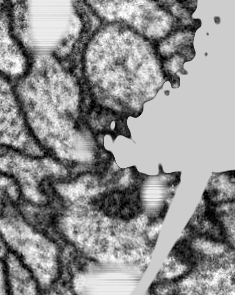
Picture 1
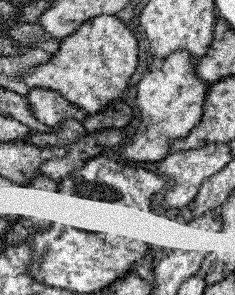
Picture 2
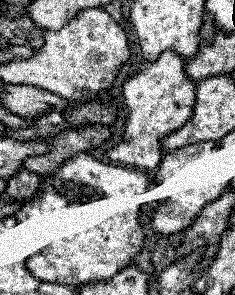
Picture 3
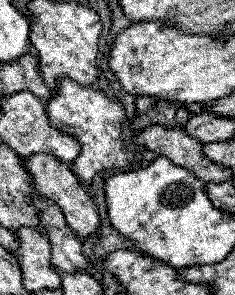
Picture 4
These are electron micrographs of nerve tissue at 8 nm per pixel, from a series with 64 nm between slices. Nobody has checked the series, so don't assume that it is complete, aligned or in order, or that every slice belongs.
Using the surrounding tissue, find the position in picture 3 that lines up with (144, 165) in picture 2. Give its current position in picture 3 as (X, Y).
(141, 171)

